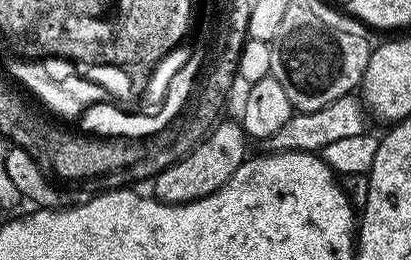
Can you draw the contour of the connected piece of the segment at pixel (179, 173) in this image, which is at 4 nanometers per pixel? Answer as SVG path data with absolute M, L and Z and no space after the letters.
M221 121L208 132L208 135L184 158L176 163L167 164L156 175L152 183L151 194L162 203L189 203L198 201L226 185L230 177L237 171L249 154L249 140L239 122Z

